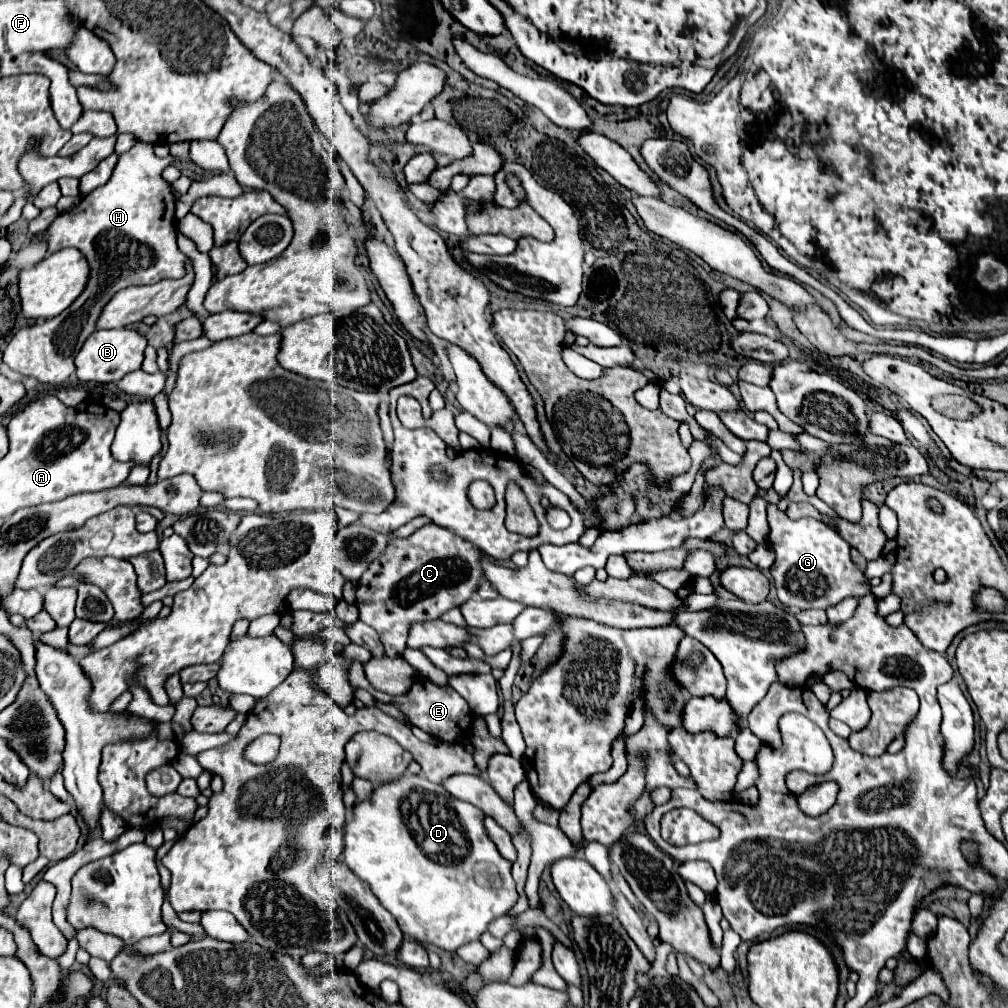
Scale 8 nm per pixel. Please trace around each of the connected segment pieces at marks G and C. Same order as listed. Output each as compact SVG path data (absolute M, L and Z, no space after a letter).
M767 504L767 522L769 522L769 546L775 552L775 564L771 566L773 586L777 588L777 598L789 608L821 608L827 610L837 606L845 598L863 596L871 590L863 570L859 570L849 550L851 546L829 526L815 518L791 520L777 504Z
M435 522L425 524L409 538L393 540L357 582L359 620L377 630L387 656L401 656L407 624L441 618L441 614L465 604L477 592L483 580L483 558L487 556L481 548Z

